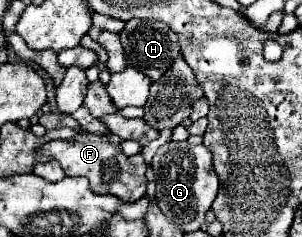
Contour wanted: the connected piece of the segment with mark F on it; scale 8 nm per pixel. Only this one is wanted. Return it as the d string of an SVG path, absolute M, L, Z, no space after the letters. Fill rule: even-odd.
M78 132L74 140L54 140L38 148L38 154L48 154L58 160L66 176L84 176L90 180L90 190L104 190L124 202L134 202L146 194L146 162L142 154L124 156L120 146L114 146L106 136Z

